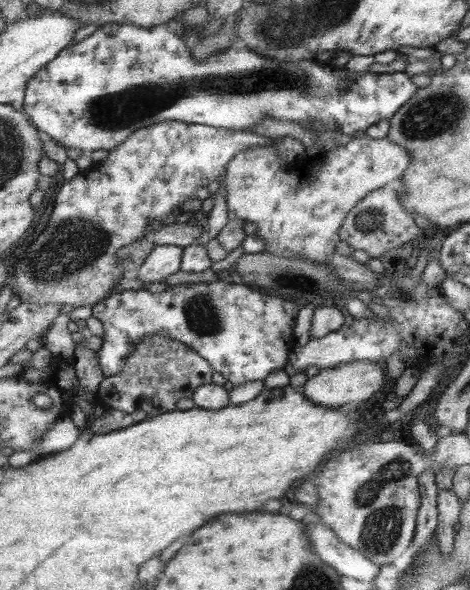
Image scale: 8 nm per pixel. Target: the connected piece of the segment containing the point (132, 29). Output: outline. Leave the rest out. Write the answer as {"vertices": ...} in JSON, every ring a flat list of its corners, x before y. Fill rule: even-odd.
{"vertices":[[110,23,66,47,36,74,28,83,23,110,39,130,66,150,78,148,91,153,93,150,109,152,137,130,170,119,246,132,271,116,304,126,311,122,337,124,340,132,357,136,370,126,386,118,391,119,418,91,418,86,405,71,372,73,346,70,345,77,340,77,326,63,314,60,279,61,249,48,232,46,223,53,198,60,194,58,188,42,168,30,166,25,140,28,130,23]]}

